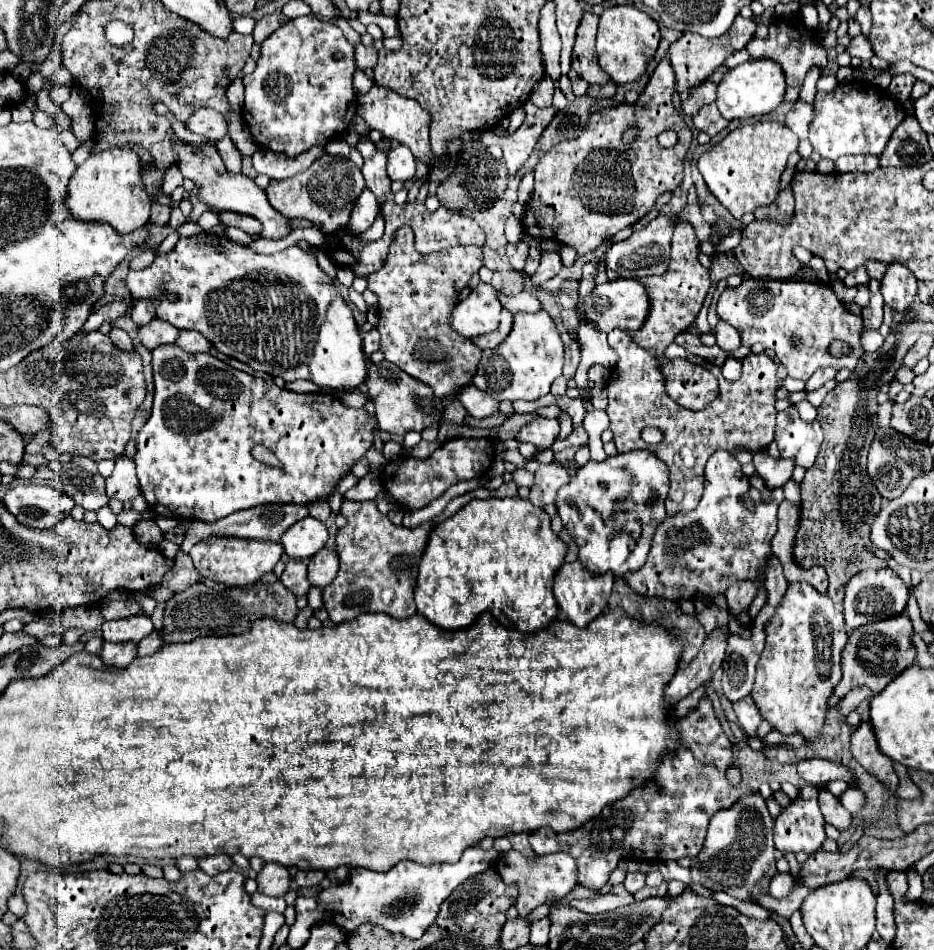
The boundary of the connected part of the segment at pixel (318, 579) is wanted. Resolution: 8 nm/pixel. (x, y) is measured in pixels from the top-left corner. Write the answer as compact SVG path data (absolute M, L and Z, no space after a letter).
M321 549L319 553L315 553L315 557L311 557L311 561L307 563L307 577L309 583L313 587L327 587L333 579L335 573L339 569L339 557L335 557L335 551L329 549Z

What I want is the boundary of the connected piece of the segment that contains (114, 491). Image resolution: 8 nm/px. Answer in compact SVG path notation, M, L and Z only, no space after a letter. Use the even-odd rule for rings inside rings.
M121 455L115 461L115 471L107 479L107 497L119 501L131 501L141 495L141 487L135 473L135 461Z

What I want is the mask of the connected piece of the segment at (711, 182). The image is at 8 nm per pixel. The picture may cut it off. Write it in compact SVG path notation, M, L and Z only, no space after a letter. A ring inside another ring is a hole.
M761 121L755 125L743 125L731 131L723 141L705 151L697 169L703 175L709 191L717 201L735 217L755 211L759 205L769 205L779 193L781 175L787 167L787 157L797 149L797 137L783 123Z

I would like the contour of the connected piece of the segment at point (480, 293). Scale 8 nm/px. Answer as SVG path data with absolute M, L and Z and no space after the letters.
M479 283L465 299L455 303L449 325L461 337L473 339L477 335L493 333L499 325L501 303L491 283Z

